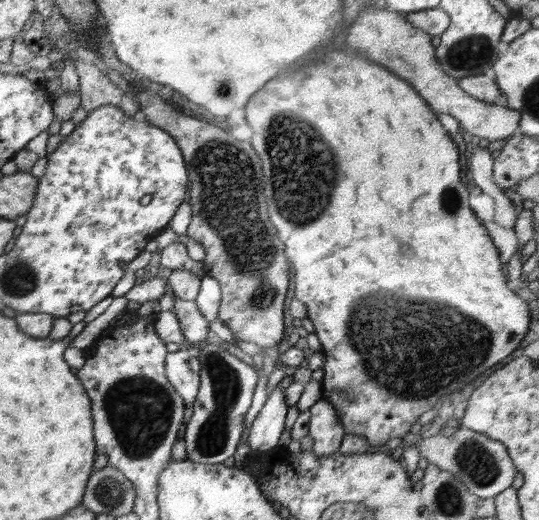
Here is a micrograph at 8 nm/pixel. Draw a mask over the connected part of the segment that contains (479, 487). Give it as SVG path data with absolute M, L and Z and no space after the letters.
M461 426L452 436L439 434L421 440L417 448L420 457L426 458L429 464L436 464L439 470L450 472L454 478L461 480L468 493L480 498L494 498L504 489L511 488L516 477L517 468L502 442Z

